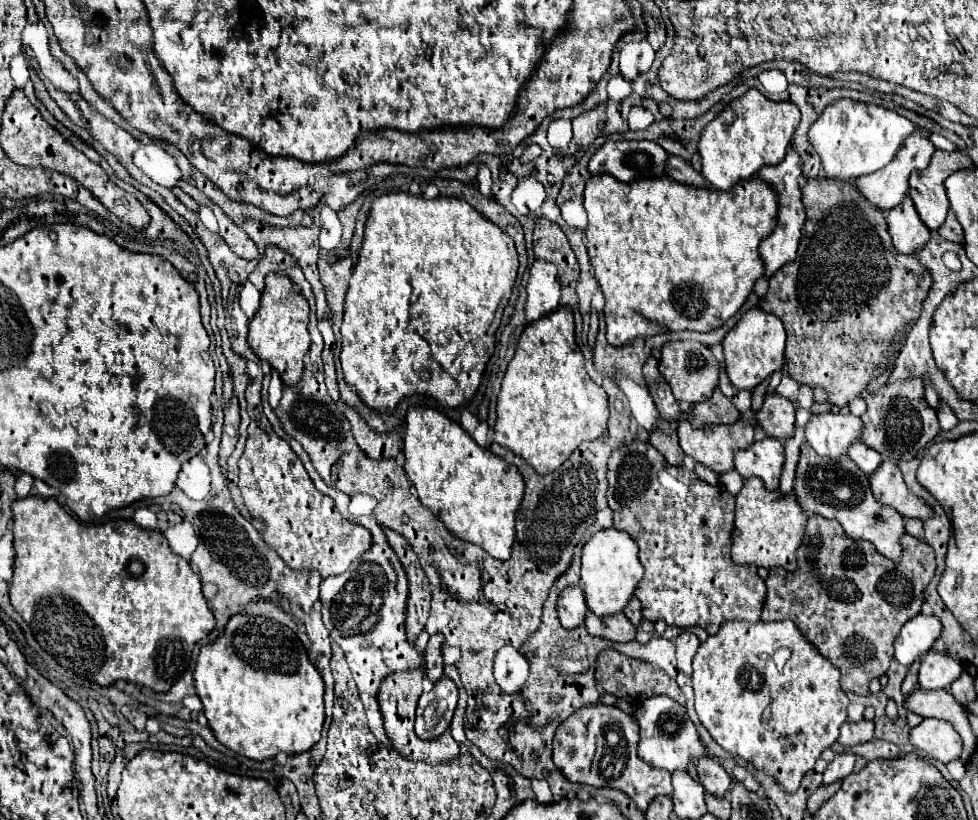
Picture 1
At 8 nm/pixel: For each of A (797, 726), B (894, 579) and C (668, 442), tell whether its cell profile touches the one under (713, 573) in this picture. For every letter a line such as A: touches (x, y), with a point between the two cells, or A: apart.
A: touches (734, 619)
B: touches (764, 598)
C: touches (663, 456)

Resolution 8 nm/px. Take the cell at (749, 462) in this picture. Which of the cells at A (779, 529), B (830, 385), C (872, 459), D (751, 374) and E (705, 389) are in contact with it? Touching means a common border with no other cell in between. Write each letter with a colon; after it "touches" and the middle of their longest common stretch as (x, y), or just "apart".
A: touches (763, 482)
B: apart
C: apart
D: apart
E: apart

